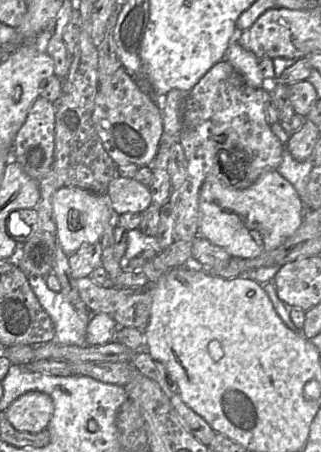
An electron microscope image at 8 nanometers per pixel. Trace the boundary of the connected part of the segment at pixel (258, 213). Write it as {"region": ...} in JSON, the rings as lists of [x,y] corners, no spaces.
{"region":[[[277,170],[263,172],[257,181],[246,189],[224,186],[215,176],[207,176],[199,193],[199,235],[225,250],[231,257],[256,258],[284,243],[300,227],[305,205],[293,185]]]}

